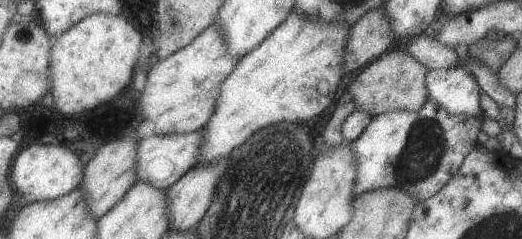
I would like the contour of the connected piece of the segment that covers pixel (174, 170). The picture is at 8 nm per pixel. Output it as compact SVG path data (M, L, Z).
M144 120L134 131L138 133L138 181L146 181L155 188L165 190L200 163L200 149L206 133L201 128L186 134L159 135L154 128L153 122Z

